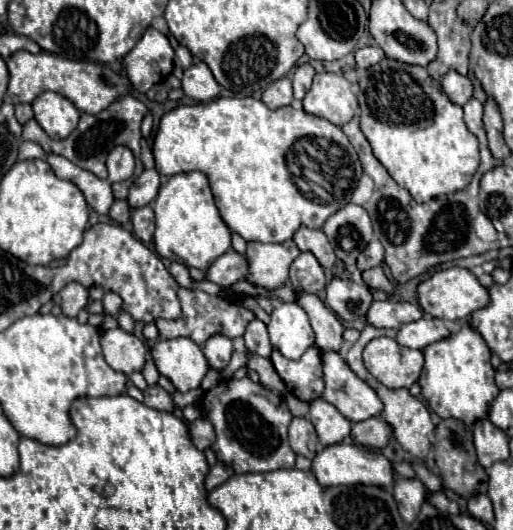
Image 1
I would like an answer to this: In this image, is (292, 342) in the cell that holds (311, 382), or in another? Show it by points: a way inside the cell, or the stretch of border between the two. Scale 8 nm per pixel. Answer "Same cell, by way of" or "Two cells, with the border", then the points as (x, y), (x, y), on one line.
Two cells, with the border (274, 348), (278, 349), (287, 359), (297, 360), (301, 358), (301, 355), (311, 345), (314, 345)

